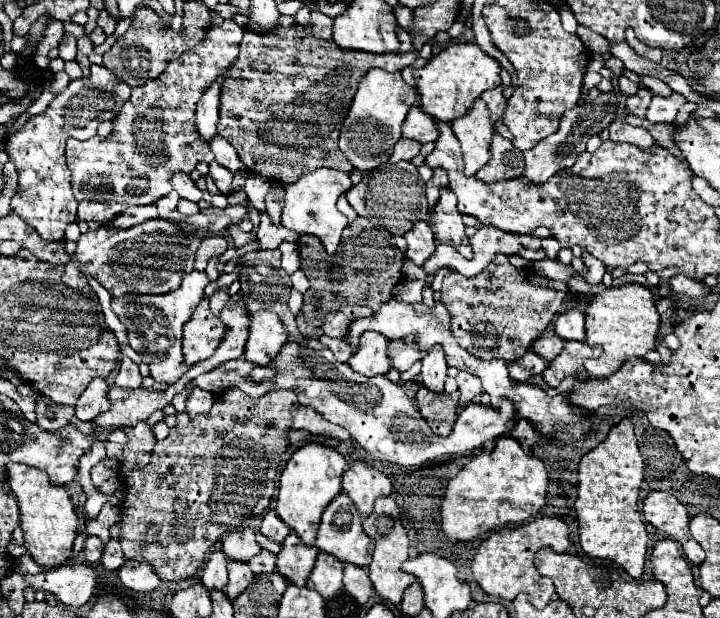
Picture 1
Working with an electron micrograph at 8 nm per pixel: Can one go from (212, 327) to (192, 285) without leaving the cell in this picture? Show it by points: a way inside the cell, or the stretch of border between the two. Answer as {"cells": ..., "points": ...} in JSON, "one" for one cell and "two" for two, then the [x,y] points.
{"cells":"two","points":[[188,366],[185,363],[182,352],[183,325],[191,318],[193,311],[195,311],[205,296]]}

